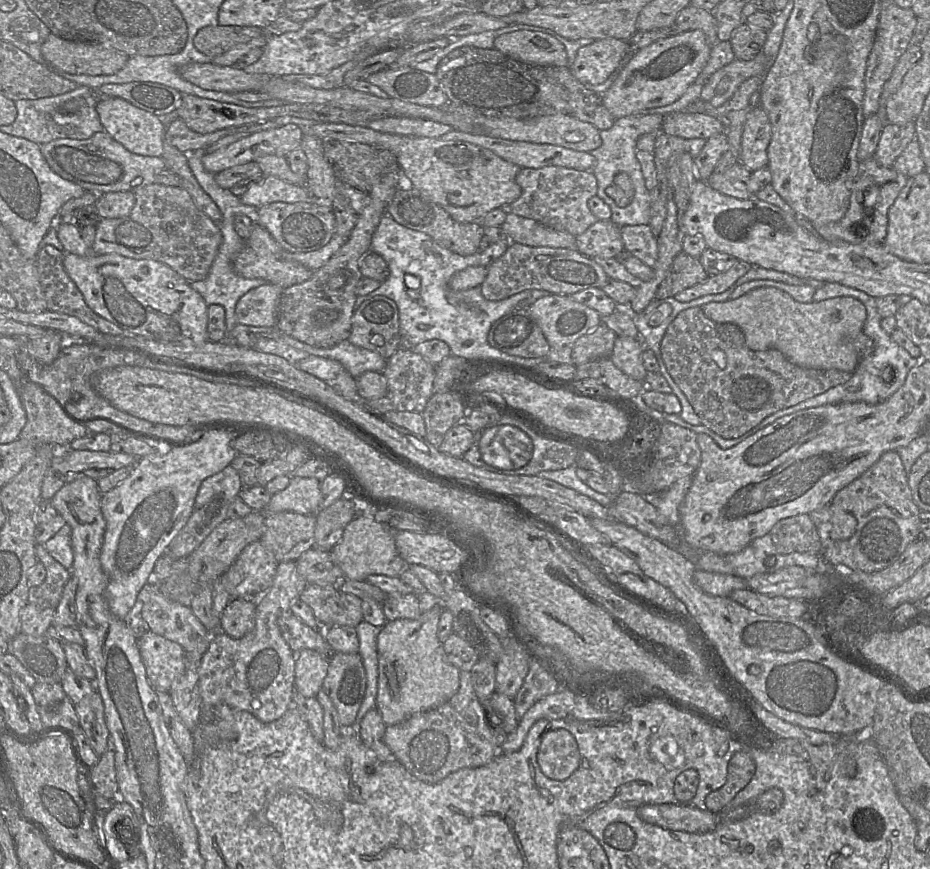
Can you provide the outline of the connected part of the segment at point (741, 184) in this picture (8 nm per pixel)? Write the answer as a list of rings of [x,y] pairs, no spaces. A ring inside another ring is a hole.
[[[736,163],[724,172],[712,172],[705,182],[722,194],[747,200],[754,197],[747,188],[751,173],[744,165]]]

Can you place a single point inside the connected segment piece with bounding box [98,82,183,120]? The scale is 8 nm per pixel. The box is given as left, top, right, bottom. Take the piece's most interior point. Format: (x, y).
(158, 99)

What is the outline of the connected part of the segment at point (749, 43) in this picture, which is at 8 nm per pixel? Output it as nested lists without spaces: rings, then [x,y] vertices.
[[[744,22],[736,27],[729,39],[735,58],[752,60],[763,48],[767,38],[766,32]]]

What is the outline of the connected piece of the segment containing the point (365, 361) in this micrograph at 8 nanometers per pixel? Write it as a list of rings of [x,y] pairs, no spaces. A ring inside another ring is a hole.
[[[287,334],[279,335],[281,341],[307,352],[309,355],[329,358],[340,362],[344,369],[355,379],[366,371],[382,372],[386,365],[379,353],[353,345],[349,340],[344,340],[333,347],[314,347],[301,342]]]

